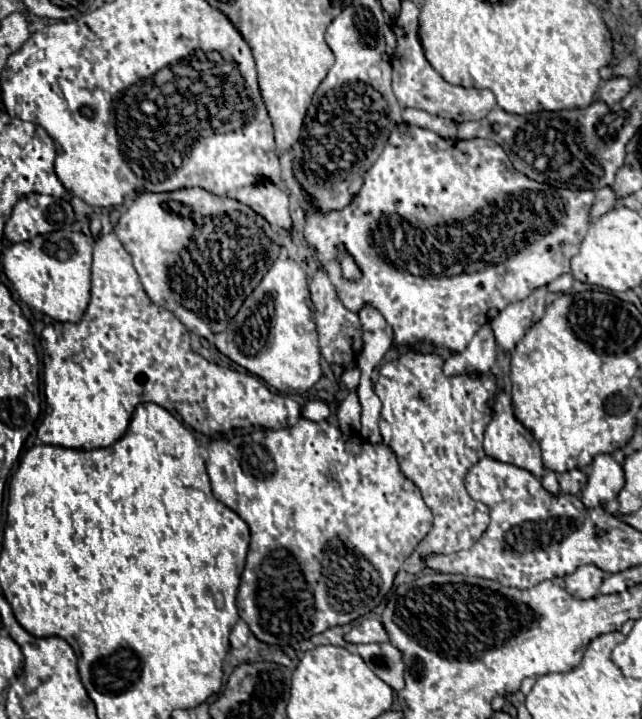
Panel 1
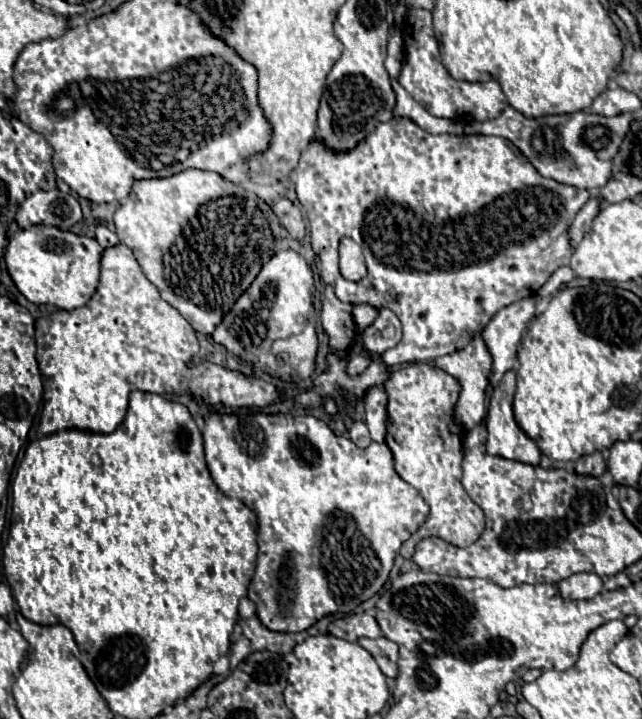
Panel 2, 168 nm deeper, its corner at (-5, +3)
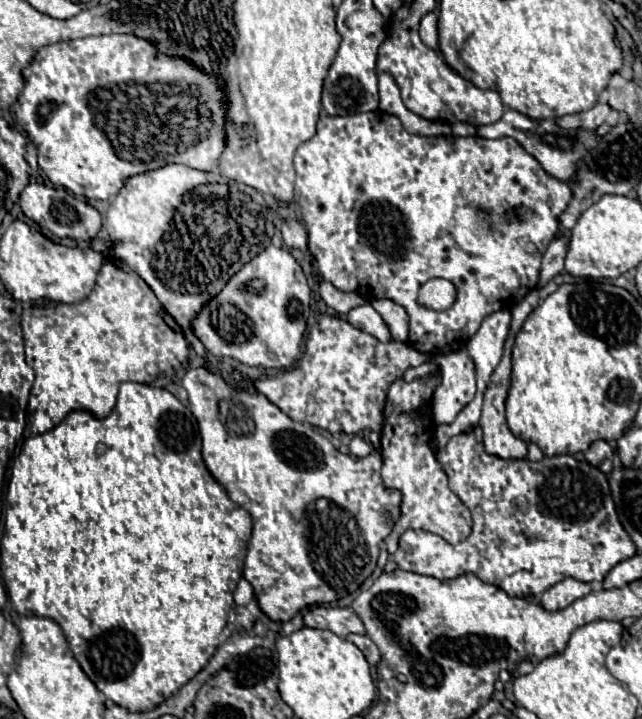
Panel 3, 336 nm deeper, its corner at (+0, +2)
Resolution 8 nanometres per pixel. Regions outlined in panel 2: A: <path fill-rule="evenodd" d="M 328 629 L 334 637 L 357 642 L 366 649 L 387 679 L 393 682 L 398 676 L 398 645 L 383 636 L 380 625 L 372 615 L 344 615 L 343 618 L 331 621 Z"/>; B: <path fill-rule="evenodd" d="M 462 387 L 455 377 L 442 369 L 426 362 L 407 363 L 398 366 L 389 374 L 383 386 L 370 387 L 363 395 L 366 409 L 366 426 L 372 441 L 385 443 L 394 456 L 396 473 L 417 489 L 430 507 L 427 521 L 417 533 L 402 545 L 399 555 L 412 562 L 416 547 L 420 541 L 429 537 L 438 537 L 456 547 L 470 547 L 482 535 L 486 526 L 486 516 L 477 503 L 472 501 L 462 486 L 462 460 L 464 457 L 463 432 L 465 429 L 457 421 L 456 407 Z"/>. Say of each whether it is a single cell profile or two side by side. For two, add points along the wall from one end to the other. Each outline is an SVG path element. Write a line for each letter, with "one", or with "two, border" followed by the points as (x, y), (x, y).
A: two, border (382, 636), (376, 638), (361, 636), (357, 641)
B: two, border (383, 386), (387, 400), (385, 403), (385, 441)

